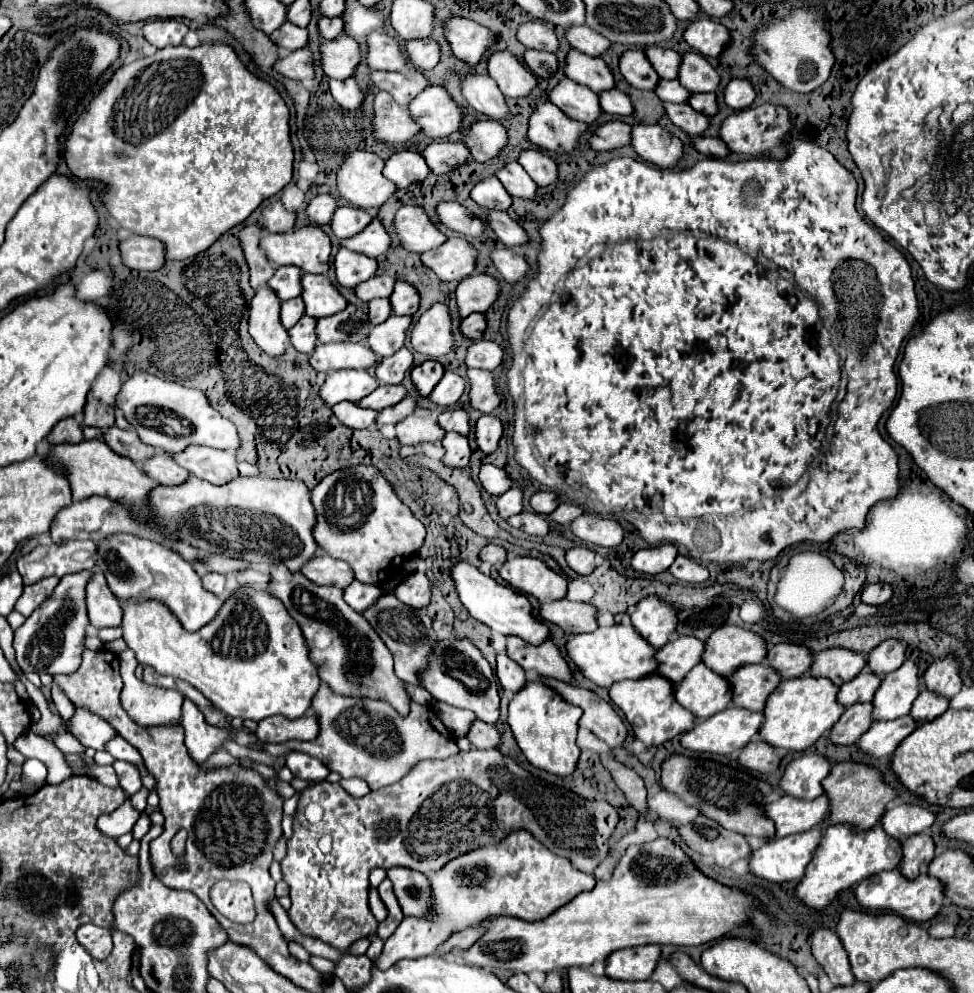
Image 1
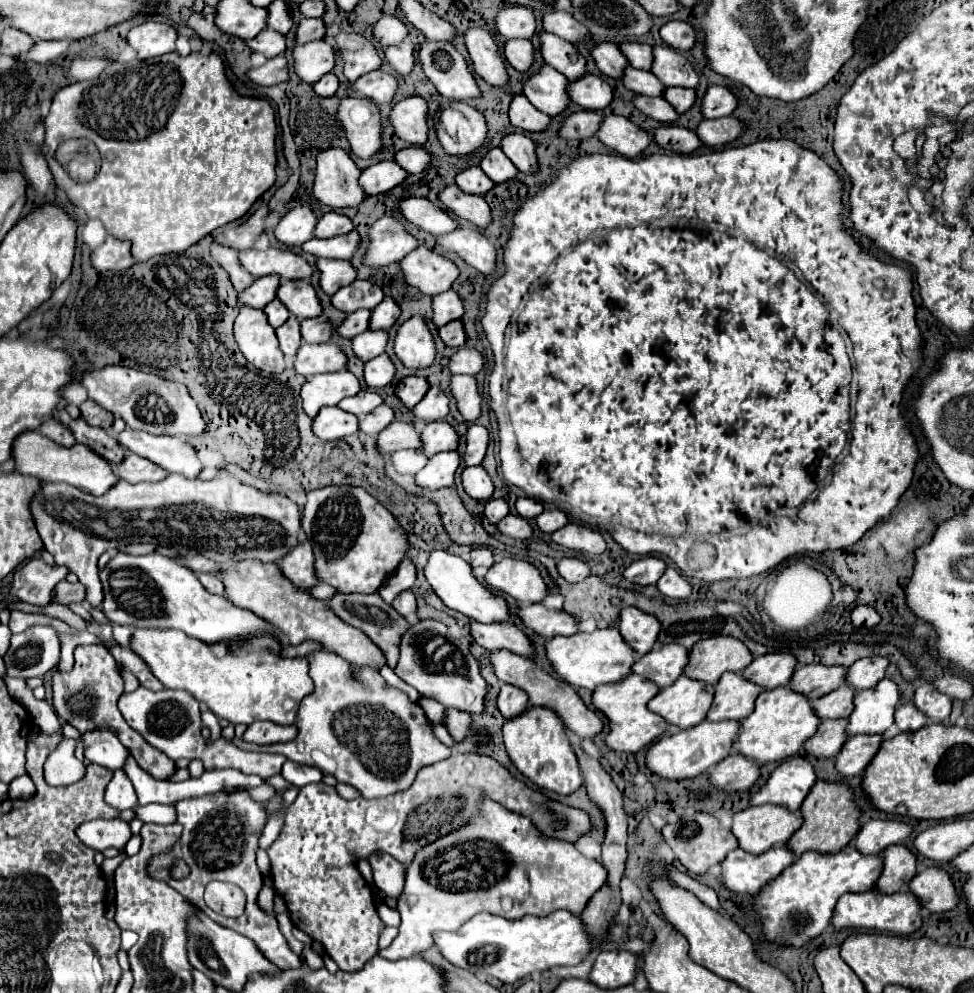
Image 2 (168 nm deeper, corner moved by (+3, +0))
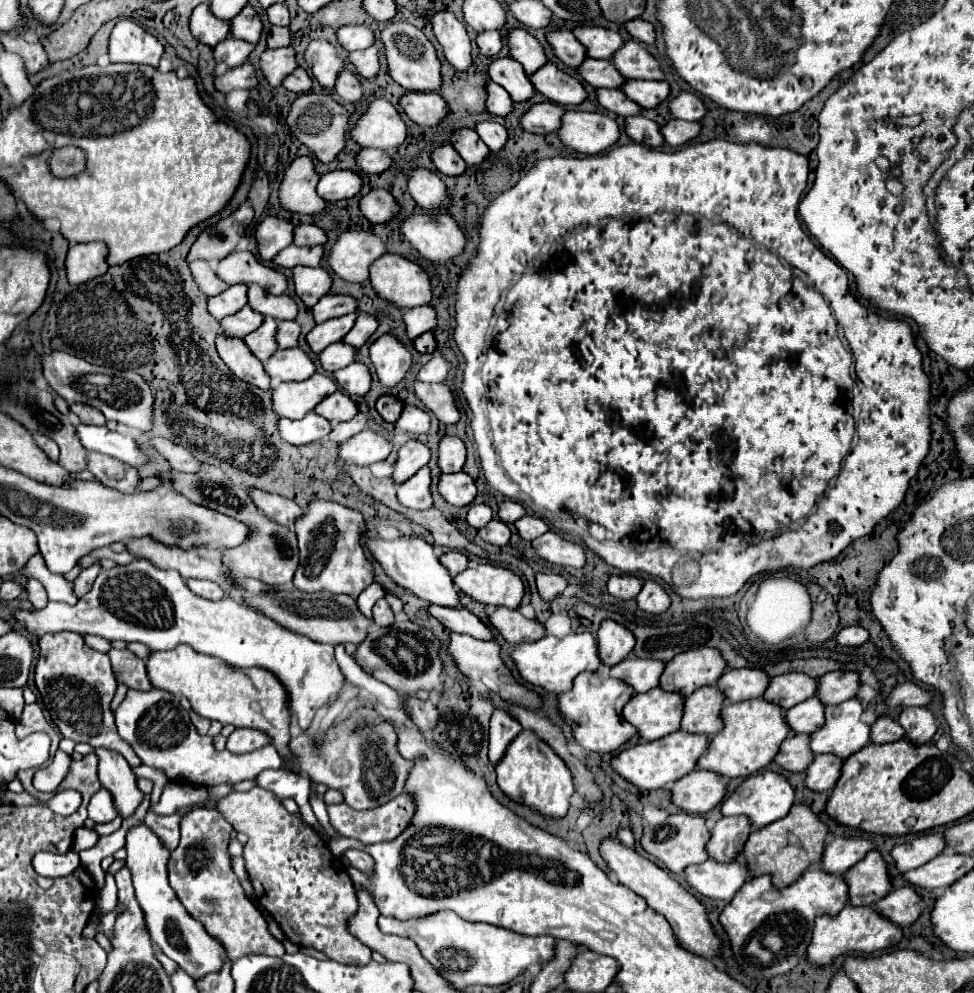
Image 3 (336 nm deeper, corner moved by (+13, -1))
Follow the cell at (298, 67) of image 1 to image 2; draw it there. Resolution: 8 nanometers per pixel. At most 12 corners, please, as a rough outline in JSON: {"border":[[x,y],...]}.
{"border":[[274,56],[248,76],[262,86],[290,78],[286,56]]}

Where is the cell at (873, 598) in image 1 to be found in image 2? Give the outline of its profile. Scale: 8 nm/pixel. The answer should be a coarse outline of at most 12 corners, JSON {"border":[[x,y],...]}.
{"border":[[858,604],[850,618],[856,628],[872,628],[880,622],[870,604]]}

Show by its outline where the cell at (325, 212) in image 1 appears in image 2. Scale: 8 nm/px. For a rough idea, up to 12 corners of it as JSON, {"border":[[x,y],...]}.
{"border":[[296,206],[274,234],[288,248],[314,238],[318,218]]}

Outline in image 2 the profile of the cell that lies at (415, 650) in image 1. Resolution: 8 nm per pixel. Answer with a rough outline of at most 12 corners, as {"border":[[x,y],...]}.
{"border":[[336,594],[330,610],[398,664],[410,622],[380,594]]}

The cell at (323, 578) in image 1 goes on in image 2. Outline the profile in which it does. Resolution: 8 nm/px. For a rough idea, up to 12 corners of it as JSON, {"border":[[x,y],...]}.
{"border":[[298,544],[278,566],[300,588],[314,588],[314,554]]}

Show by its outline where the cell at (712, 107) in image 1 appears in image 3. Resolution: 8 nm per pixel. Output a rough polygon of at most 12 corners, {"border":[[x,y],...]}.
{"border":[[626,79],[622,93],[644,109],[660,105],[666,81]]}

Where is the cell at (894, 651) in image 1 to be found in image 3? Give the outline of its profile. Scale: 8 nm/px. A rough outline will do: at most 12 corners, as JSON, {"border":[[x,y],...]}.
{"border":[[834,671],[818,679],[822,705],[838,705],[858,693],[856,673]]}

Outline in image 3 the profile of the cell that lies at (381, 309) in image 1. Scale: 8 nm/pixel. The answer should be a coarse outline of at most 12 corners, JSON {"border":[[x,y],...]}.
{"border":[[356,313],[316,325],[306,343],[314,353],[338,343],[354,325]]}

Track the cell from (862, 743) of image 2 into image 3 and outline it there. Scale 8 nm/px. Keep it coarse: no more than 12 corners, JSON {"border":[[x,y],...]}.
{"border":[[816,755],[806,769],[810,791],[832,791],[842,763],[832,755]]}

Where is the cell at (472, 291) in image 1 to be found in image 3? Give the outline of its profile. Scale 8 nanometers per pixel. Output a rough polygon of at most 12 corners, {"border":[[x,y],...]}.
{"border":[[430,305],[406,309],[406,337],[414,339],[436,327]]}

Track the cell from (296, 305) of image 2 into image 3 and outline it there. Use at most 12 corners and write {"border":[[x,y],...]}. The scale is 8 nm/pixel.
{"border":[[248,287],[248,305],[274,319],[294,319],[292,297],[270,295]]}

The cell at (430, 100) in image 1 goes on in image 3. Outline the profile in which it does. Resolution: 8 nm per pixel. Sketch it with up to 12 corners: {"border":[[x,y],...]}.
{"border":[[374,99],[350,129],[360,147],[394,153],[406,125]]}

